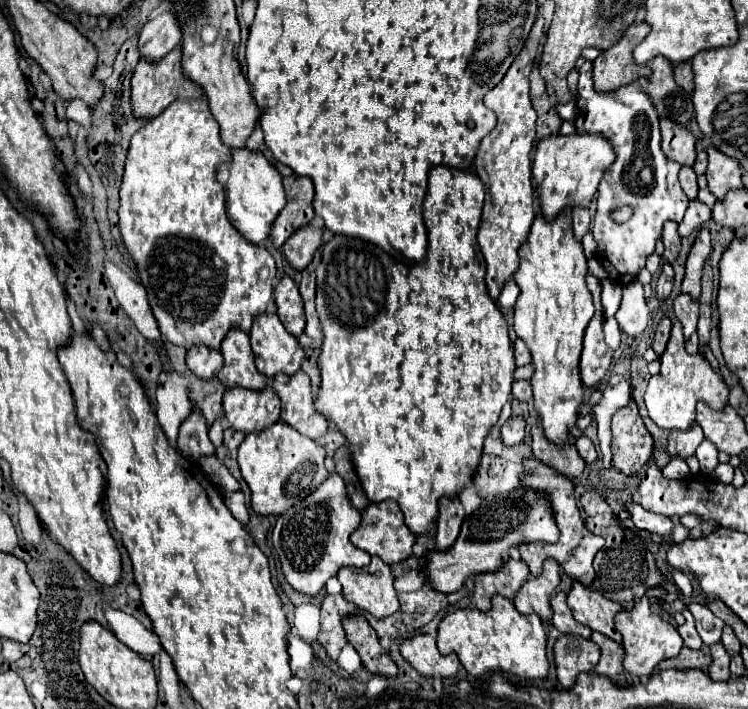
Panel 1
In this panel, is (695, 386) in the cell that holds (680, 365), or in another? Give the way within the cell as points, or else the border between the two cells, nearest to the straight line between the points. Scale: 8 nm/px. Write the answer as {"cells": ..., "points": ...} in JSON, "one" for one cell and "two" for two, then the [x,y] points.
{"cells":"one","points":[[682,380]]}

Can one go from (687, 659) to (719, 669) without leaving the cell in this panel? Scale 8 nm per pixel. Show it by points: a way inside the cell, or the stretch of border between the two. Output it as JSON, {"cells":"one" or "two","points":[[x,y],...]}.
{"cells":"two","points":[[708,648],[711,652],[711,657],[713,657],[713,661],[711,661],[711,665],[709,665],[708,668],[708,672]]}

